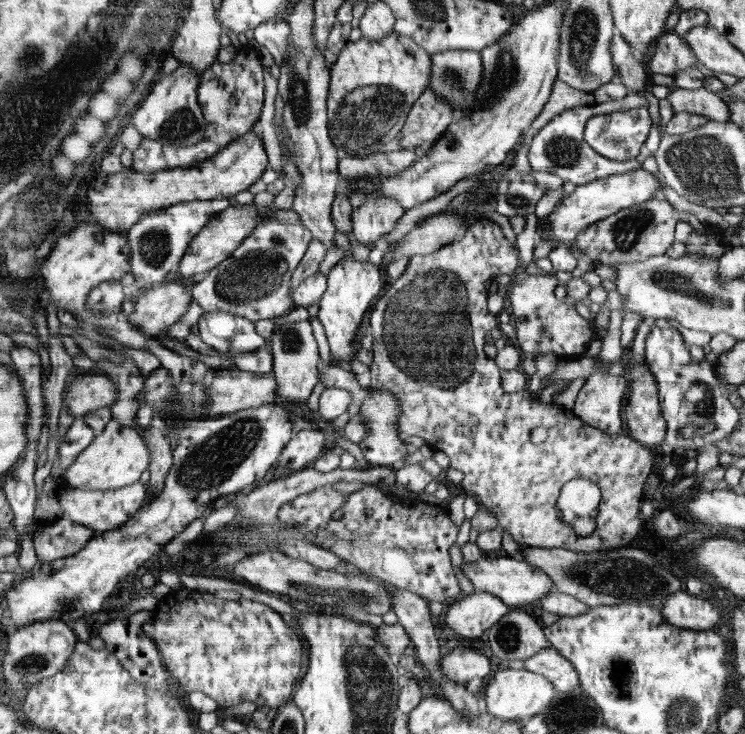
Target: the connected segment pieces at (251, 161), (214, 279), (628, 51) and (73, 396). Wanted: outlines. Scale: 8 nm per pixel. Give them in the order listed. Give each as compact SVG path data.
M253 131L228 144L219 154L204 163L188 168L174 168L158 172L122 170L114 174L100 174L90 184L88 203L91 216L108 232L127 234L130 228L144 215L194 200L220 200L236 196L248 190L251 184L262 178L268 168L268 156L262 138Z
M264 221L258 223L256 230L244 239L232 256L212 268L197 282L191 282L190 292L193 299L206 313L213 311L229 312L236 316L247 317L251 321L275 322L284 319L284 314L292 308L294 302L290 297L290 279L293 272L307 252L313 234L303 224L281 224Z
M620 32L613 35L611 46L612 61L616 74L622 79L622 84L626 85L629 92L644 92L650 87L649 73L644 64L633 54L633 49Z
M106 372L82 373L64 391L64 404L74 417L84 416L92 410L110 407L116 403L118 390L112 376Z

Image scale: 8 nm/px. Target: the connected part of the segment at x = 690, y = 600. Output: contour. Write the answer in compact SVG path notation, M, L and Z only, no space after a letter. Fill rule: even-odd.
M686 591L670 594L664 600L660 612L668 624L694 632L715 630L721 623L718 610L710 602Z

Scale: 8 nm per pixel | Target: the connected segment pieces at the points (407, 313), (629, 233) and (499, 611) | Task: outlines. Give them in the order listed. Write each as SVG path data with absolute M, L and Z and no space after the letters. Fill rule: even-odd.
M493 220L489 222L476 222L474 226L468 228L468 232L464 233L461 240L452 241L444 244L442 248L438 248L437 252L430 255L415 255L410 258L406 270L392 283L392 287L384 293L384 296L378 300L376 307L370 313L370 328L372 328L372 352L374 358L370 367L370 390L388 390L392 396L396 396L398 404L400 404L400 413L396 419L396 430L400 437L420 436L426 441L431 449L439 451L450 459L450 467L458 470L463 474L462 485L466 493L472 493L479 507L488 507L495 513L498 520L498 528L512 535L512 538L522 547L538 547L545 549L566 549L577 553L589 553L592 551L606 551L610 549L618 549L627 546L630 541L636 538L640 531L640 505L642 505L645 493L643 485L647 477L652 473L653 461L652 454L642 445L630 437L627 431L616 433L616 435L608 435L608 433L588 426L579 417L573 414L573 410L568 410L563 405L543 404L536 395L529 391L528 386L520 393L504 392L502 387L502 371L499 365L495 363L495 359L489 359L484 354L484 336L488 330L492 330L496 326L496 316L490 314L488 306L486 306L486 288L484 282L494 278L496 274L508 274L513 278L516 270L516 247L515 242L510 246L510 242L504 238L500 225ZM575 479L585 479L596 484L601 491L601 500L594 514L596 522L596 530L589 536L580 536L566 524L560 520L558 514L558 494L562 491L562 486Z
M662 195L648 201L620 209L612 216L590 224L576 236L576 244L597 265L633 264L643 262L650 256L665 254L675 241L674 228L680 219L680 213Z
M476 591L474 594L465 596L463 600L447 605L445 609L445 626L452 628L457 636L466 638L479 638L494 624L498 623L503 616L506 616L511 607L504 604L498 597L488 592Z

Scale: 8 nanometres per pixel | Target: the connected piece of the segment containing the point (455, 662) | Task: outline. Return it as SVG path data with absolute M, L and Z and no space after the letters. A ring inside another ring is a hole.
M456 647L440 659L440 668L446 678L460 685L482 684L489 676L490 659L481 650Z

